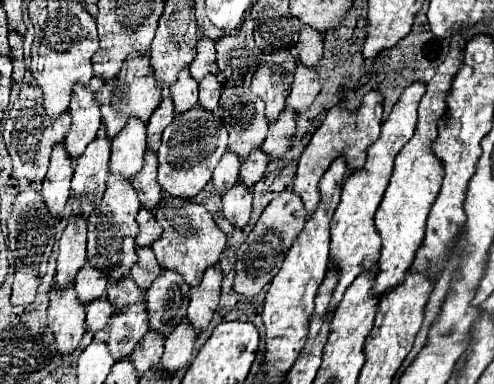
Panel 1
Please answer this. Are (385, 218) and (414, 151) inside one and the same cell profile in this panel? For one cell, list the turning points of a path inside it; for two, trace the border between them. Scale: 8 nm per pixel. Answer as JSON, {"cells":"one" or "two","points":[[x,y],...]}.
{"cells":"one","points":[[402,181]]}

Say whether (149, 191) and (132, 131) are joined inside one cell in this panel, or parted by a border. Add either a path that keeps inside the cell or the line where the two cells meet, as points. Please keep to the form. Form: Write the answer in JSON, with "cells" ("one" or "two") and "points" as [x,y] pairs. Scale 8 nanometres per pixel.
{"cells":"two","points":[[130,179],[132,179],[133,176],[136,176],[137,172],[141,171],[144,162],[144,155],[146,149],[148,149]]}

